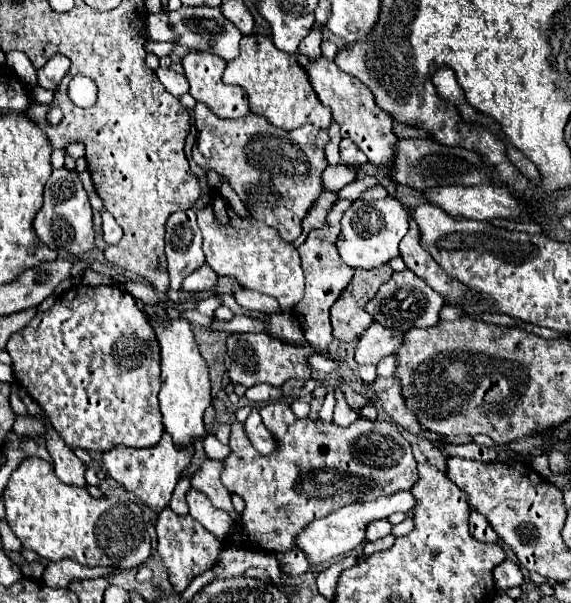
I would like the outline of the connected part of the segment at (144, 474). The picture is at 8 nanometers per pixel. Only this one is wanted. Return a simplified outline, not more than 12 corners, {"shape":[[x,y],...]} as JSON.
{"shape":[[165,433],[151,449],[115,447],[103,467],[151,511],[169,505],[193,449]]}

